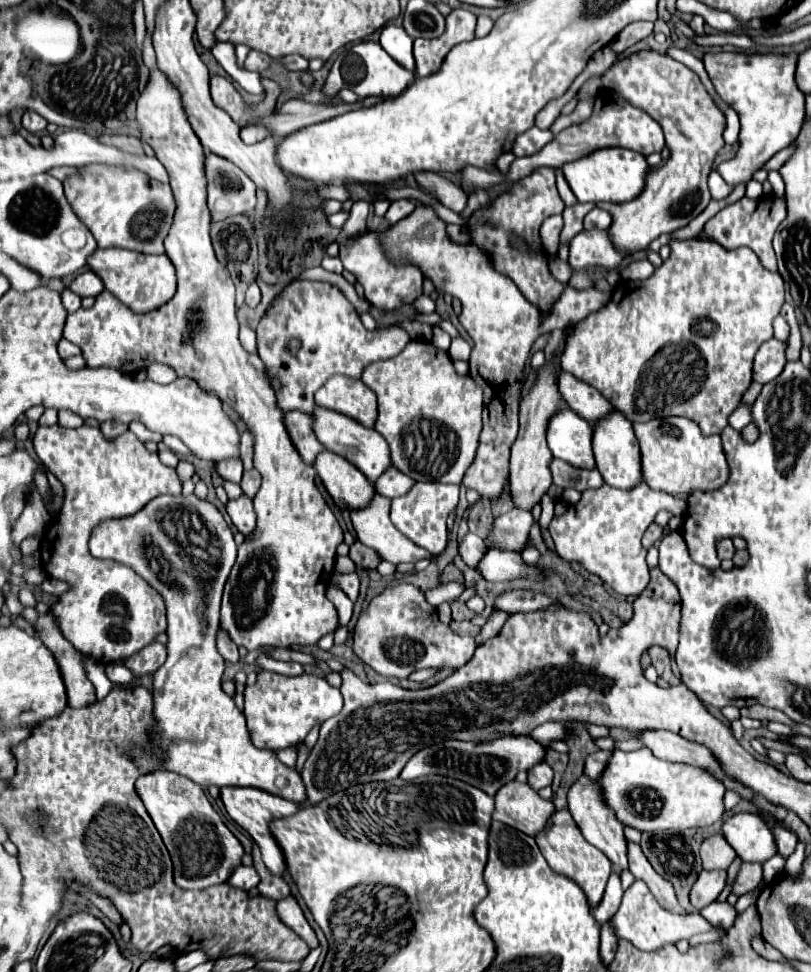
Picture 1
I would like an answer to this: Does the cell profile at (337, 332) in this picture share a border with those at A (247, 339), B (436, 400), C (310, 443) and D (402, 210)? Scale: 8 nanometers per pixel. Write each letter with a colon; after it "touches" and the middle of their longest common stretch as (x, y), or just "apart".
A: touches (256, 342)
B: touches (383, 359)
C: touches (299, 410)
D: apart

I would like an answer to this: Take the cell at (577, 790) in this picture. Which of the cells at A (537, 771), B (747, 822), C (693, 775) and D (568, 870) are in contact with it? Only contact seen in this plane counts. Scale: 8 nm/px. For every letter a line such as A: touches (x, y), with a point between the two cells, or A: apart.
A: apart
B: apart
C: touches (608, 805)
D: touches (588, 841)

